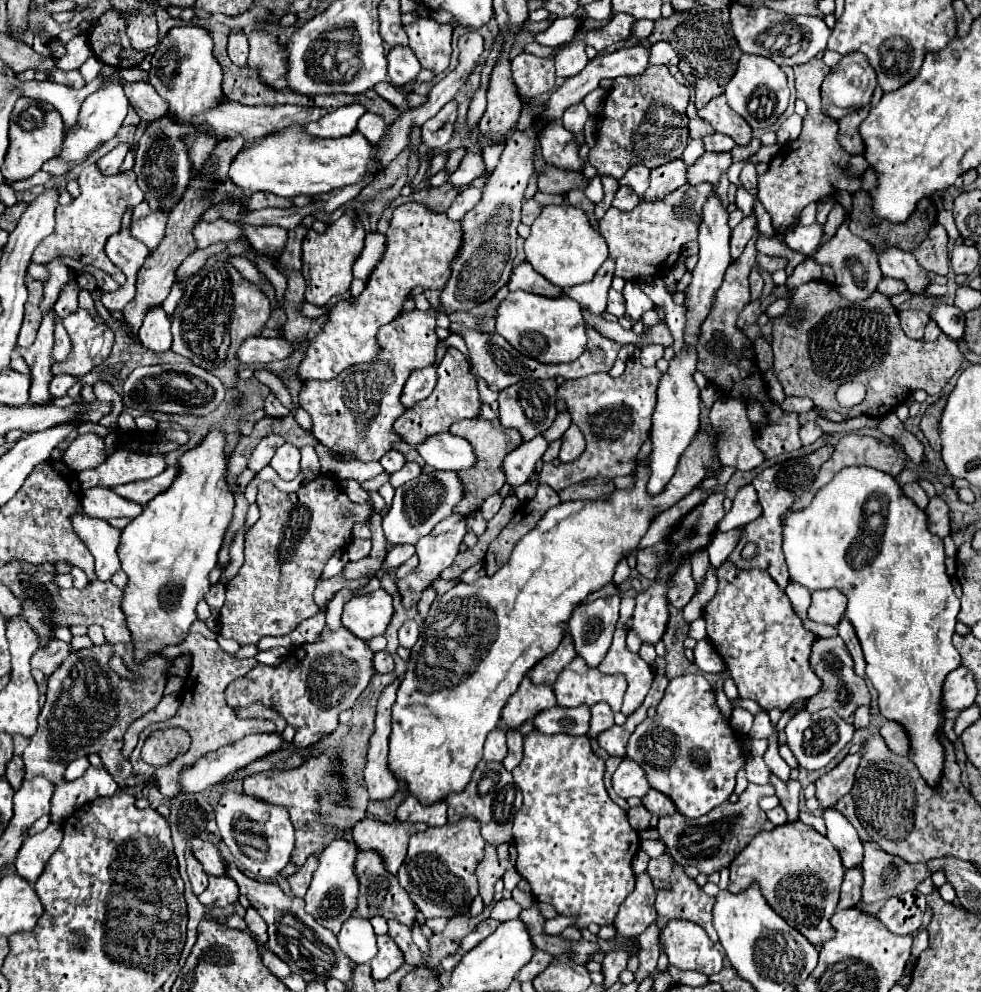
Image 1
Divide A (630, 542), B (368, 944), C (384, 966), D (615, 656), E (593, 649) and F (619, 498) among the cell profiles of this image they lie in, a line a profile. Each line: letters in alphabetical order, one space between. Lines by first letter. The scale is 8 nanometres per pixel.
A F
B
C
D
E

